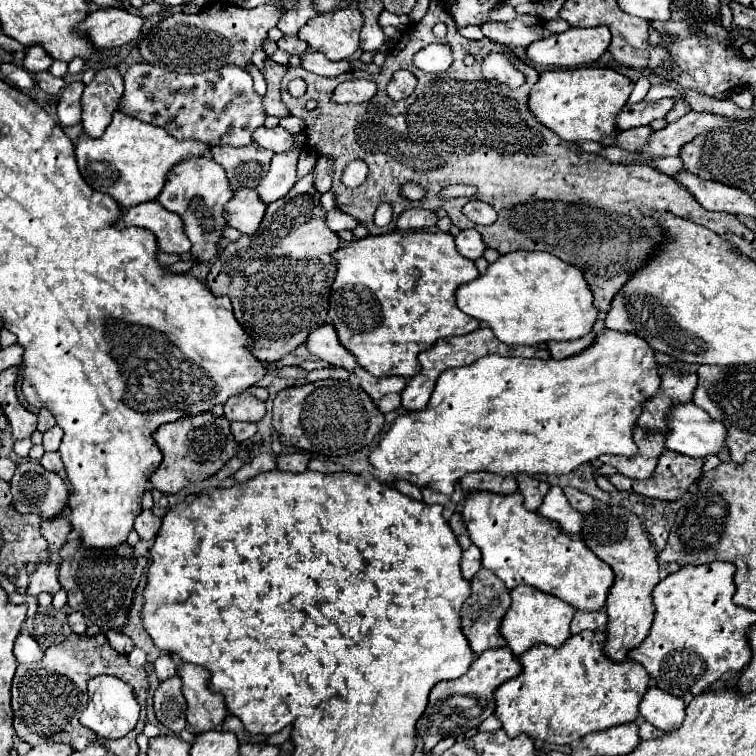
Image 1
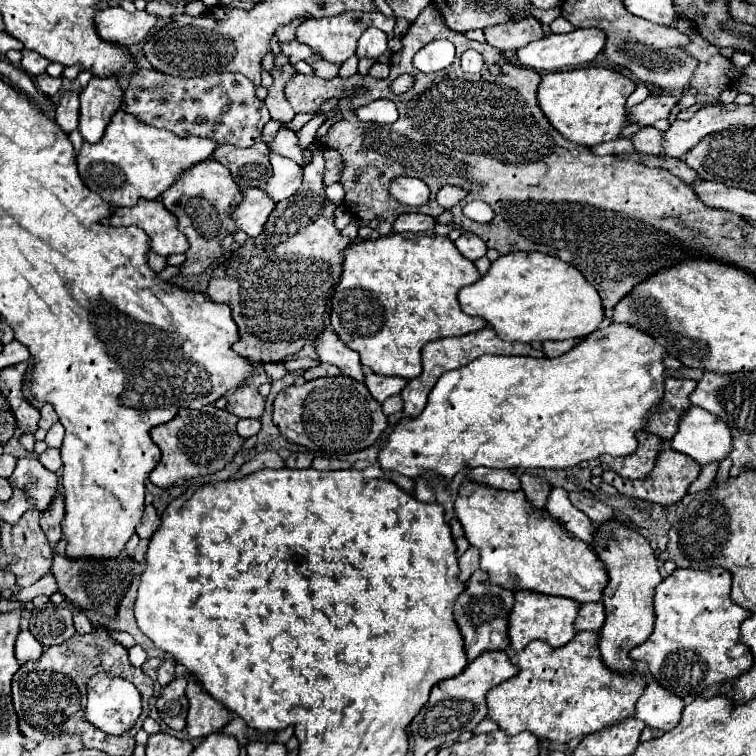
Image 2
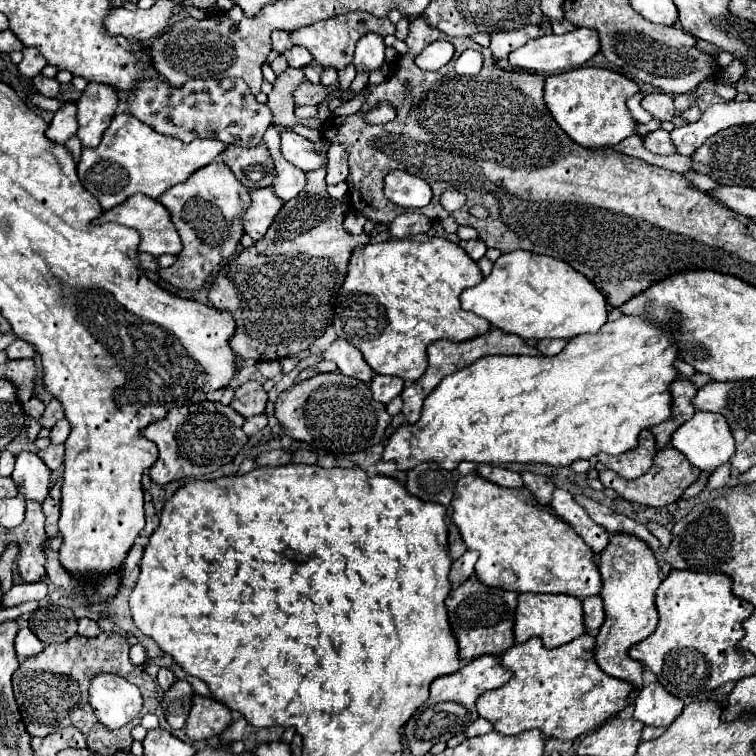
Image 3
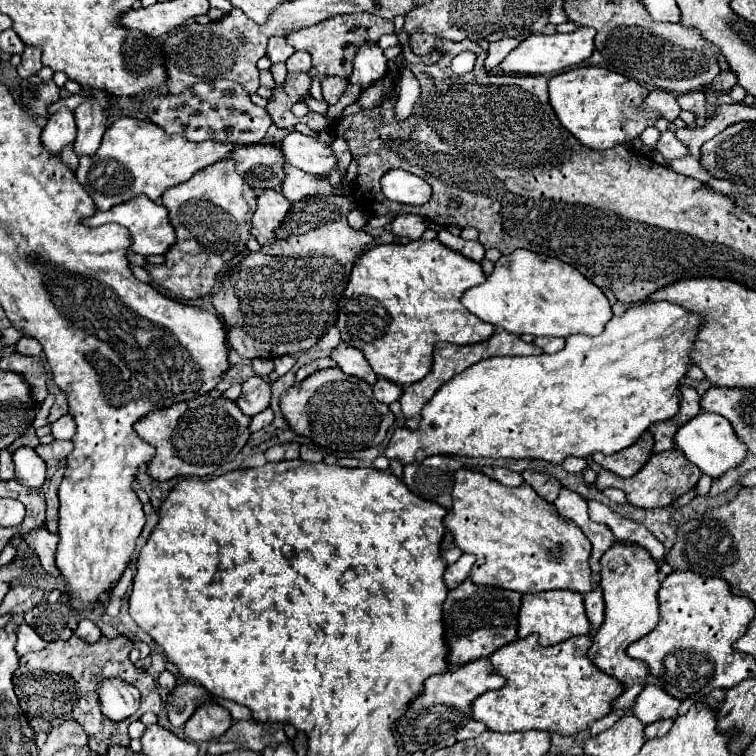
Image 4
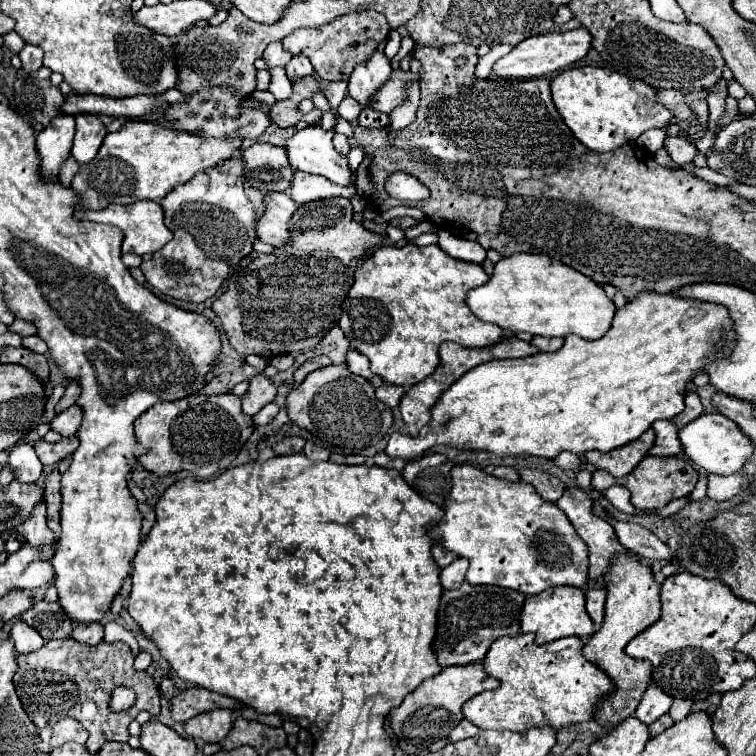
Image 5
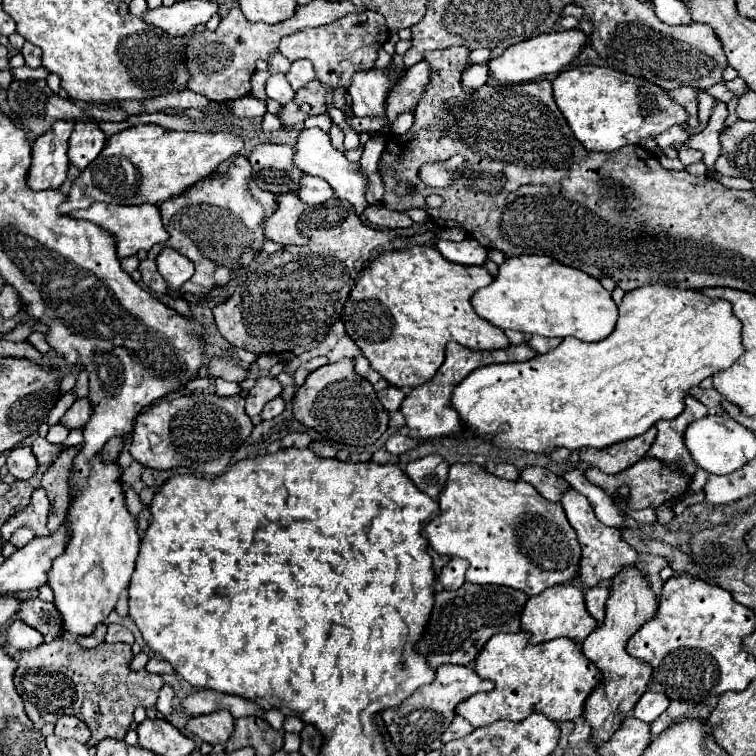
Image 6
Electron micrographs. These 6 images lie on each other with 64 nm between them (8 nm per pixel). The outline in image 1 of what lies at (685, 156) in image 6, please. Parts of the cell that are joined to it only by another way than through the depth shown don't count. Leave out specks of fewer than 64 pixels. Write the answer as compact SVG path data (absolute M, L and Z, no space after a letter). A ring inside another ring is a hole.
M648 126L642 128L630 128L626 132L618 132L614 138L614 146L628 150L628 152L636 152L638 148L644 148L648 136L652 134L652 130Z

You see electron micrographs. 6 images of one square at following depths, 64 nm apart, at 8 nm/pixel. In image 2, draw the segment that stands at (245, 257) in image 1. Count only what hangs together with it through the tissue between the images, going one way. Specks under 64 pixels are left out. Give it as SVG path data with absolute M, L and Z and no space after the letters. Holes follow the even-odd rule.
M313 142L308 149L313 154L312 162L304 168L302 186L288 198L280 200L268 216L264 230L256 238L248 238L234 252L222 256L212 272L208 284L208 296L214 302L228 302L234 314L234 322L240 330L240 342L234 344L234 350L246 356L252 362L268 364L268 362L284 362L286 356L292 356L302 350L304 344L310 344L328 324L332 310L332 292L340 282L342 272L342 252L352 242L342 236L334 226L334 210L336 206L326 200L322 174L325 170L324 148Z

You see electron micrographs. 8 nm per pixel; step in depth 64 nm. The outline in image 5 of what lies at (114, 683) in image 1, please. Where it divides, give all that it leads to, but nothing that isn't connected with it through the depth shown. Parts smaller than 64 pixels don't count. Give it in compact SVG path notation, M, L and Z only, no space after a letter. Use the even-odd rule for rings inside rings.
M116 686L110 692L110 708L112 712L124 712L136 704L136 694L132 688Z

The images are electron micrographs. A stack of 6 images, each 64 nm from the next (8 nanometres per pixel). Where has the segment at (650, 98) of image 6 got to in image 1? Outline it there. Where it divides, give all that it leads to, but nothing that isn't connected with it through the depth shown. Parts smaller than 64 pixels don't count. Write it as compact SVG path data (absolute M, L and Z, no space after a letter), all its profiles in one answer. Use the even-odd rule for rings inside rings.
M610 68L544 70L528 94L528 108L542 126L556 132L566 142L602 142L616 132L616 114L626 104L634 84Z

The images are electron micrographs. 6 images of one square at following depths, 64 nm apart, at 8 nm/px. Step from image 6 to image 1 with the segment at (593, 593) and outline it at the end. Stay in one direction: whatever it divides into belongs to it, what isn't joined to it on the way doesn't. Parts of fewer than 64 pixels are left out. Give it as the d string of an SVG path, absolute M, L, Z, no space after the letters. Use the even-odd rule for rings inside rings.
M604 610L600 612L576 612L570 624L572 634L580 634L584 630L602 630L608 622L608 616Z

